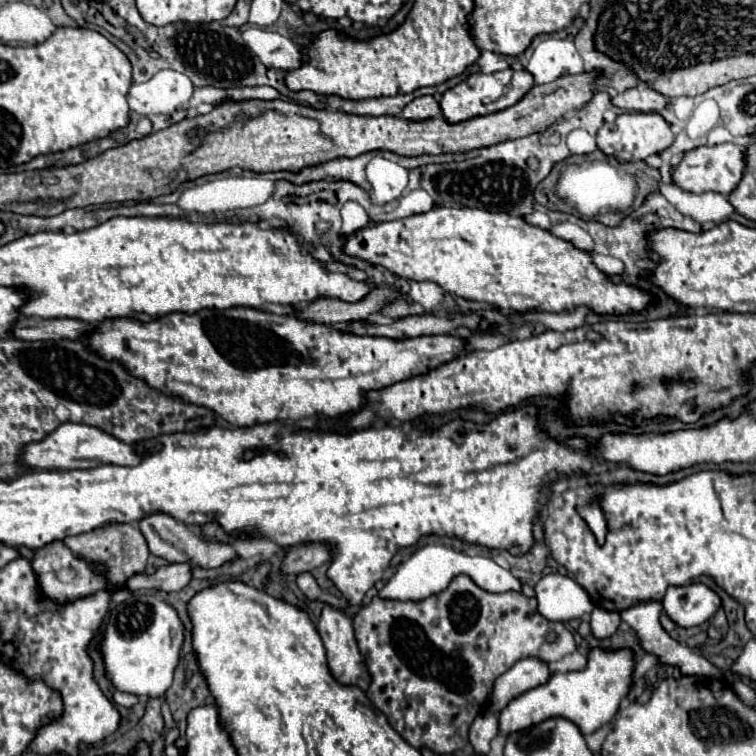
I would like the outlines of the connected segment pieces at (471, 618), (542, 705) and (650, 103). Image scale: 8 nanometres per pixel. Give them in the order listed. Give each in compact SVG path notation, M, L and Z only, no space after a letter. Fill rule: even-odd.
M468 575L454 577L444 591L422 601L392 601L374 597L356 613L354 637L372 679L366 691L368 699L412 747L428 747L434 753L444 755L464 749L474 717L488 707L490 689L496 677L506 673L520 659L534 657L544 663L554 663L576 649L574 637L564 623L544 619L536 609L534 597L528 599L518 591L488 593ZM550 631L556 633L554 641L546 641Z
M594 647L588 653L588 663L582 671L568 671L568 673L550 673L548 683L538 685L534 689L524 691L516 699L512 699L502 711L500 711L500 733L508 737L514 731L528 729L532 725L542 723L550 717L566 717L578 729L588 735L600 729L604 723L608 723L618 707L620 701L628 695L634 683L634 663L636 653L632 649L602 649Z
M638 85L632 89L626 89L624 93L618 93L614 97L610 97L614 107L624 107L628 111L662 111L666 107L666 97L656 93L650 85Z

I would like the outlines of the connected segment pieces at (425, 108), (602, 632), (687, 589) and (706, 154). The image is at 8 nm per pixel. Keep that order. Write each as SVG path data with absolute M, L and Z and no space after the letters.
M422 95L412 99L406 107L404 107L404 119L412 119L412 121L424 121L430 117L440 117L440 105L432 95Z
M596 607L592 611L592 619L590 619L590 625L592 625L592 633L598 637L598 639L604 639L604 637L610 637L618 625L620 625L620 613L616 611L606 611L606 609L600 609Z
M688 583L670 587L662 599L662 605L670 619L680 627L702 625L720 609L720 597L704 583Z
M722 143L714 147L694 147L684 153L682 161L672 169L672 181L678 185L682 191L688 193L706 193L706 191L716 191L716 193L732 193L732 189L740 183L740 177L744 173L744 147L734 145L734 143Z

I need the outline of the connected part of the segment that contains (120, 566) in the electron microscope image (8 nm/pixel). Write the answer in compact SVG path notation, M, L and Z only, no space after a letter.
M108 523L100 529L94 529L90 533L80 533L80 535L68 535L64 537L64 543L74 551L74 555L90 559L90 561L102 561L106 565L106 575L108 581L114 589L124 587L124 581L134 575L134 573L142 573L146 567L146 559L150 555L148 551L148 543L144 539L144 535L140 533L140 529L136 529L136 525L132 523Z

